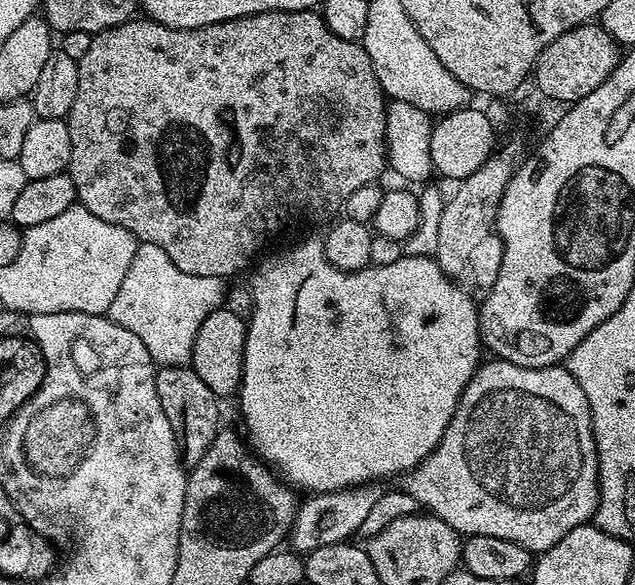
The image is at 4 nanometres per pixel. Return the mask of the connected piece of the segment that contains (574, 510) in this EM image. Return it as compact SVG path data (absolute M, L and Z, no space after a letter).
M492 358L489 361L489 364L488 361L481 363L476 373L472 375L466 390L460 395L460 400L456 404L454 414L450 418L450 426L446 426L446 434L442 434L436 449L423 462L403 477L402 488L415 498L421 509L442 518L442 522L450 525L455 532L460 533L461 537L506 538L506 542L518 542L518 546L527 548L533 554L549 552L555 544L562 542L562 538L566 538L566 534L570 534L570 530L589 523L595 517L596 507L600 501L598 454L594 442L590 406L586 402L586 394L582 394L582 386L578 386L574 374L570 374L567 367L523 368L499 358Z

